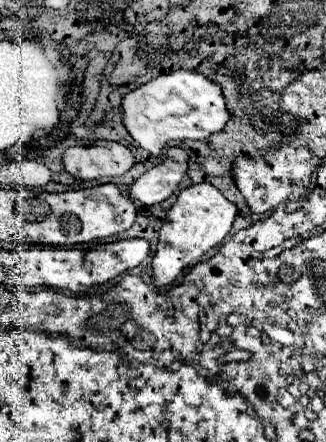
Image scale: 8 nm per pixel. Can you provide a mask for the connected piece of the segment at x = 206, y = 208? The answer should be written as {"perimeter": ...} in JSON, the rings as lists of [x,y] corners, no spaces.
{"perimeter":[[[198,183],[198,185],[190,185],[190,187],[182,189],[176,203],[170,207],[166,221],[160,229],[158,249],[152,259],[156,287],[172,285],[176,281],[176,277],[188,265],[196,265],[208,249],[218,245],[226,237],[226,233],[232,229],[232,221],[234,221],[236,213],[238,213],[236,205],[230,203],[210,183]]]}

